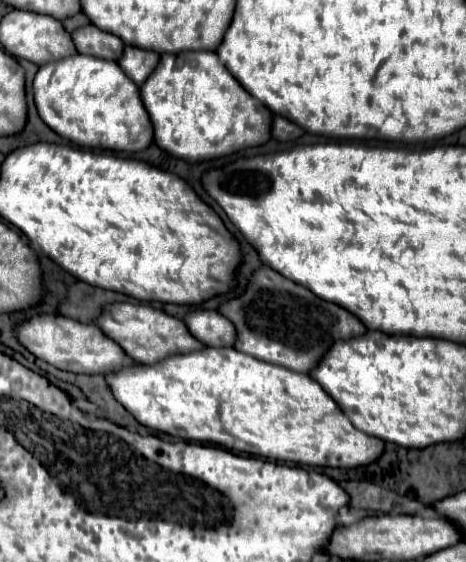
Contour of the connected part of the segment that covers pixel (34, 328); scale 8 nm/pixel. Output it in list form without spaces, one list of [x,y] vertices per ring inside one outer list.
[[[39,314],[33,316],[27,322],[21,322],[17,328],[17,336],[21,344],[33,352],[37,358],[67,370],[75,374],[113,374],[115,370],[123,370],[127,366],[135,366],[137,360],[129,358],[129,354],[123,352],[123,348],[105,336],[99,326],[95,324],[81,324],[77,320],[65,318],[65,316],[49,316],[49,314]]]

